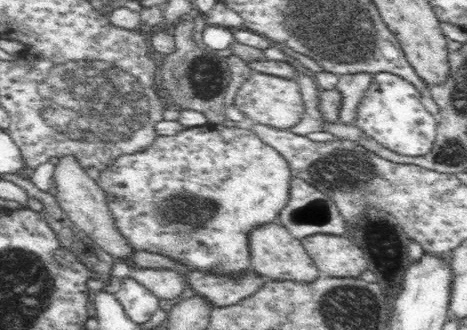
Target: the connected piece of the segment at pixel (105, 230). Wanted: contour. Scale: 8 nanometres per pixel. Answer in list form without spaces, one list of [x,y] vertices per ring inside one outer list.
[[[73,155],[60,157],[53,171],[53,181],[56,185],[56,200],[68,219],[80,228],[88,238],[94,241],[96,246],[104,252],[115,257],[115,260],[128,260],[135,250],[127,243],[127,240],[117,230],[115,218],[107,205],[107,196],[104,190],[92,177],[88,176],[86,168],[82,167]]]

